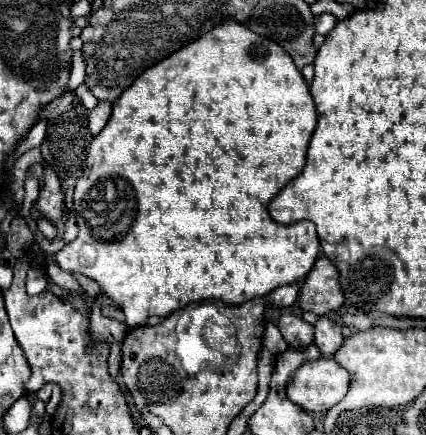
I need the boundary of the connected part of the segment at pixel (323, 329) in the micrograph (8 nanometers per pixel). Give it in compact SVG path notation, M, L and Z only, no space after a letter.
M319 316L317 322L313 324L315 328L315 344L319 346L323 356L333 356L339 346L343 344L343 334L337 322L333 322L327 316Z

